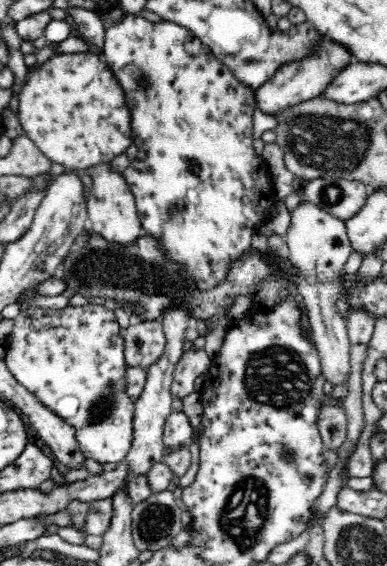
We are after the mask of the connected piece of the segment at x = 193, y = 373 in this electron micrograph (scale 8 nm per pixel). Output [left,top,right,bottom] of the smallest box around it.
[172,349,212,398]

